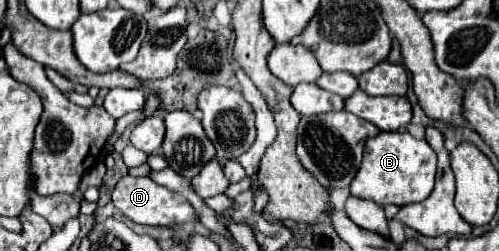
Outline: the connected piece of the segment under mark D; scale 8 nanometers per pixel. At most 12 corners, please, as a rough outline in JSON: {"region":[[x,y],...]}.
{"region":[[125,175],[113,205],[141,225],[197,223],[191,203]]}

